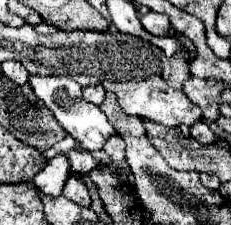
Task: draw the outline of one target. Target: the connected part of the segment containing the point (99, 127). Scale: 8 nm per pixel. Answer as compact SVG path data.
M30 76L30 86L34 88L36 96L46 104L46 108L54 114L54 118L60 122L60 126L72 136L76 138L86 150L100 150L110 136L118 136L116 128L108 122L106 114L96 106L90 104L82 98L82 88L80 84L76 84L74 80L66 78L66 76Z

